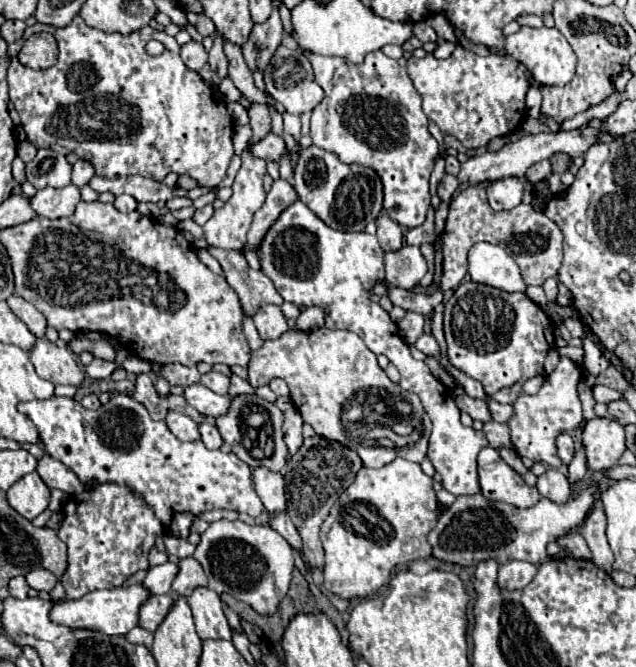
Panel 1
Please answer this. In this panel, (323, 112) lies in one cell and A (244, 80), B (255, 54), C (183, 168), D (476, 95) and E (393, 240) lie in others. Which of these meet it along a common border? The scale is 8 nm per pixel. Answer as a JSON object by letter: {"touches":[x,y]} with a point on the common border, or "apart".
{"A":"apart","B":"apart","C":"apart","D":{"touches":[418,92]},"E":{"touches":[394,220]}}

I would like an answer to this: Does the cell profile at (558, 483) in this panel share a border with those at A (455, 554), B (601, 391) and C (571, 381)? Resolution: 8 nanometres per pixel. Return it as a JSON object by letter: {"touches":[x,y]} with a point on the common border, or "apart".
{"A":{"touches":[557,502]},"B":"apart","C":{"touches":[554,467]}}

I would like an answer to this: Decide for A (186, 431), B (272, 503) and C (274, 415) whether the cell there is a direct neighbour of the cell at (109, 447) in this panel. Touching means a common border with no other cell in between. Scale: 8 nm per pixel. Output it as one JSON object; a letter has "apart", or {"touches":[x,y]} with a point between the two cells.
{"A":{"touches":[176,436]},"B":{"touches":[256,491]},"C":{"touches":[242,460]}}

